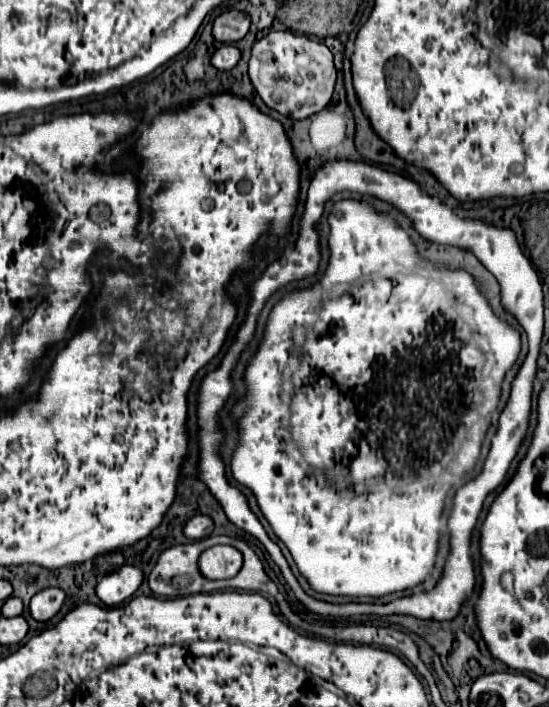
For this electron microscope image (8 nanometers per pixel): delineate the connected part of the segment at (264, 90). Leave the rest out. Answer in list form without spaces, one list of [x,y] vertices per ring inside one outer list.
[[[290,30],[270,32],[252,46],[248,74],[256,94],[264,100],[264,104],[292,120],[310,118],[326,108],[326,104],[332,100],[336,84],[332,52],[322,42]]]

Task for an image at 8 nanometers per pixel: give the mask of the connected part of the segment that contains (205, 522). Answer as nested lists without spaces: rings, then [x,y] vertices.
[[[194,516],[184,526],[184,536],[190,540],[200,540],[202,536],[210,536],[214,530],[214,522],[208,516]]]

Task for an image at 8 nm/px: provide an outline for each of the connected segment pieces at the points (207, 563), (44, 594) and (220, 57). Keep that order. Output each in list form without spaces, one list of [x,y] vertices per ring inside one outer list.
[[[212,546],[198,558],[198,570],[208,580],[232,578],[242,568],[242,554],[232,546]]]
[[[46,588],[46,590],[40,590],[38,594],[34,594],[32,602],[30,602],[30,614],[34,620],[38,622],[46,622],[50,620],[64,604],[64,590],[60,588]]]
[[[224,44],[212,54],[210,62],[212,62],[212,66],[216,70],[230,70],[230,68],[236,66],[238,60],[240,60],[240,50],[236,46],[232,46],[232,44]]]

